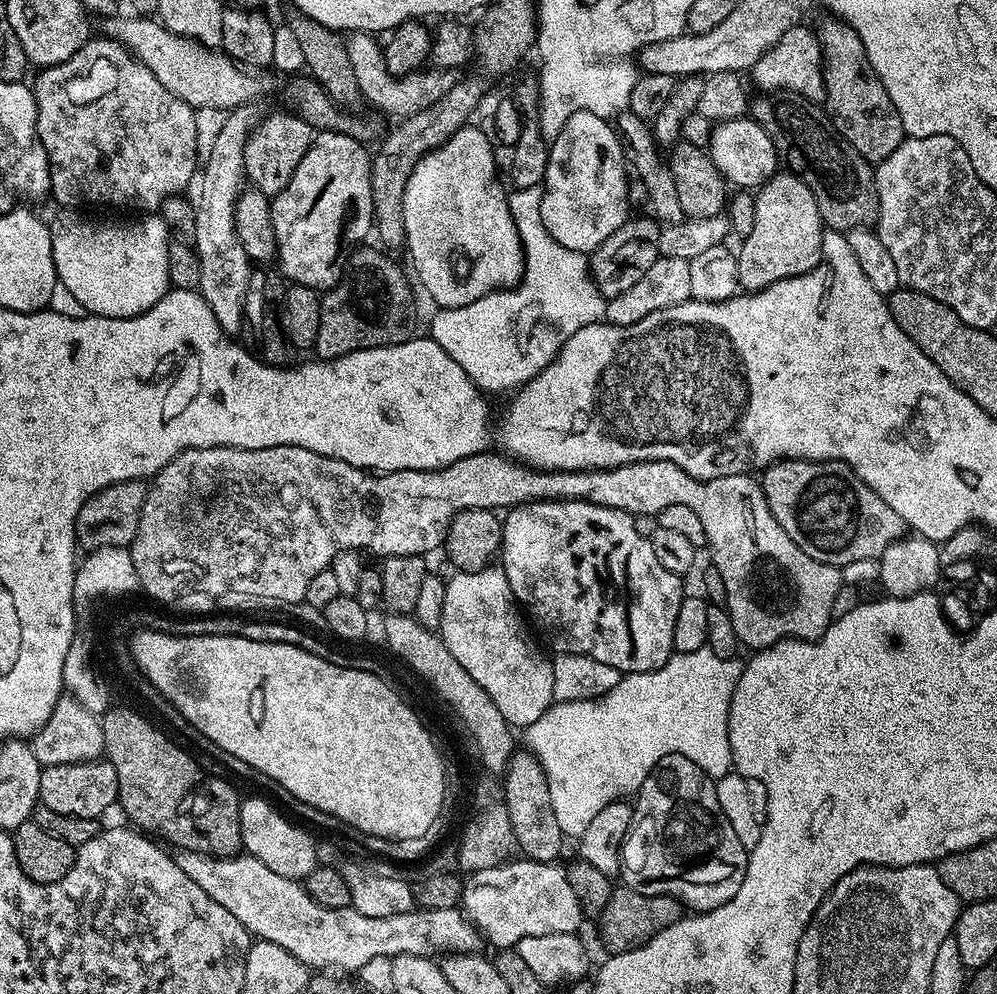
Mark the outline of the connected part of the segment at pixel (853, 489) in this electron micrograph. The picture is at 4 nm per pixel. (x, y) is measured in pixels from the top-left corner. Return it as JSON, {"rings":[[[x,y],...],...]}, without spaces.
{"rings":[[[777,460],[775,464],[769,464],[767,468],[763,469],[761,476],[764,477],[759,477],[760,489],[764,491],[764,497],[774,518],[778,518],[778,526],[782,526],[782,530],[786,530],[786,534],[790,534],[790,538],[794,538],[796,545],[802,550],[806,550],[806,554],[810,554],[810,558],[814,558],[818,562],[843,566],[850,562],[858,562],[862,558],[875,560],[884,553],[886,546],[890,546],[895,540],[901,539],[905,535],[904,520],[898,518],[898,514],[894,514],[894,510],[890,510],[890,506],[886,506],[886,502],[882,502],[882,498],[878,498],[878,494],[874,494],[874,490],[870,490],[870,486],[866,486],[866,482],[862,482],[858,478],[858,474],[854,474],[854,470],[848,464],[842,463],[841,460]]]}

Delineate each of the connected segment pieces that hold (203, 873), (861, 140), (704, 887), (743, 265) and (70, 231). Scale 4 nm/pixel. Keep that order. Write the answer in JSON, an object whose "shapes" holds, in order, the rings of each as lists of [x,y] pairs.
{"shapes":[[[[181,851],[175,857],[175,862],[182,866],[186,878],[194,878],[194,882],[198,882],[198,886],[202,886],[202,890],[206,890],[206,894],[210,894],[210,898],[218,902],[218,906],[226,906],[226,910],[230,910],[230,914],[234,914],[234,918],[238,918],[238,922],[242,922],[244,929],[253,937],[282,946],[282,950],[294,954],[296,960],[300,960],[312,970],[324,970],[327,969],[324,967],[334,964],[338,968],[355,973],[362,966],[362,962],[368,962],[370,958],[382,956],[432,958],[437,954],[475,953],[480,948],[478,947],[480,942],[482,943],[480,932],[459,907],[446,910],[413,910],[406,914],[394,914],[390,918],[370,918],[351,906],[327,908],[320,905],[301,881],[291,880],[282,874],[274,874],[270,866],[247,854],[209,858],[201,852]]],[[[827,18],[815,29],[820,39],[820,54],[824,58],[824,99],[828,117],[832,120],[840,136],[862,158],[875,166],[885,160],[906,139],[902,126],[902,118],[898,118],[898,110],[894,102],[890,102],[890,94],[886,86],[874,74],[874,66],[870,66],[870,58],[866,54],[866,46],[856,31],[839,18]]],[[[666,754],[650,770],[634,796],[632,825],[620,847],[620,871],[623,883],[647,896],[673,896],[693,913],[709,912],[734,898],[746,874],[749,849],[738,842],[738,834],[726,822],[722,806],[718,806],[716,781],[704,773],[690,758],[682,754]]],[[[791,170],[777,171],[776,175],[769,176],[763,184],[759,185],[755,199],[754,228],[748,236],[743,237],[741,244],[744,245],[738,248],[736,257],[738,284],[748,294],[759,292],[761,288],[770,286],[779,280],[801,276],[819,266],[826,231],[824,220],[820,217],[818,210],[818,202],[810,186],[806,186],[803,175]]],[[[60,210],[50,220],[58,283],[94,316],[137,316],[150,310],[170,290],[167,222],[159,214],[144,214],[141,220],[91,220],[80,212]]]]}

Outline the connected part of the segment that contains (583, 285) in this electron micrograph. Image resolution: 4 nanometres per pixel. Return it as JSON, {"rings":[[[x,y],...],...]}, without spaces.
{"rings":[[[539,186],[508,196],[510,214],[520,234],[520,243],[524,246],[524,274],[520,283],[511,290],[497,290],[491,296],[478,298],[478,302],[470,306],[437,311],[437,316],[432,320],[431,340],[438,342],[438,346],[442,346],[442,350],[446,350],[446,354],[450,354],[450,358],[462,366],[477,388],[488,394],[500,392],[503,388],[515,390],[521,384],[527,384],[546,366],[550,366],[565,342],[582,326],[601,323],[608,311],[608,300],[592,278],[589,257],[562,246],[546,230],[540,213],[543,193],[543,187]]]}

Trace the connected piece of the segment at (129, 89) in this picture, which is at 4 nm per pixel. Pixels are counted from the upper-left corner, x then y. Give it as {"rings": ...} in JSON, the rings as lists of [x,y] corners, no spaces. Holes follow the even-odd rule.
{"rings":[[[96,38],[89,39],[88,43],[83,44],[78,51],[76,51],[75,56],[71,56],[68,60],[67,67],[71,68],[88,68],[88,76],[64,76],[60,80],[60,88],[64,91],[64,97],[60,100],[60,120],[61,124],[56,124],[56,112],[52,108],[44,108],[41,107],[38,112],[38,124],[41,129],[46,133],[46,139],[44,140],[44,148],[49,152],[48,154],[48,165],[50,166],[50,182],[52,183],[52,187],[50,189],[50,196],[51,199],[56,199],[60,206],[84,206],[80,204],[125,204],[128,208],[144,208],[140,210],[156,210],[159,209],[161,202],[166,199],[167,196],[174,196],[185,191],[184,187],[187,186],[188,183],[192,180],[192,175],[196,172],[196,116],[197,113],[194,109],[187,104],[185,100],[182,98],[178,98],[174,95],[170,90],[166,88],[166,86],[162,86],[162,82],[158,82],[158,78],[154,73],[147,68],[147,66],[141,62],[140,60],[136,59],[135,56],[132,55],[131,52],[128,51],[124,45],[120,44],[114,39],[111,38],[99,38],[100,40],[96,40]],[[95,88],[101,88],[104,93],[101,96],[96,96],[92,100],[92,96],[88,92],[92,92]]]}

